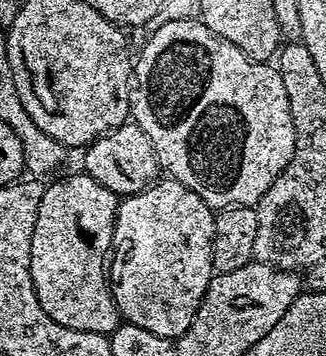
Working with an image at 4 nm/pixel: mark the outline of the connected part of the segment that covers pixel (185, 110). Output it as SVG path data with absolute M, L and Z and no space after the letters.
M195 19L166 23L149 34L142 54L136 57L130 117L152 139L163 170L184 187L196 191L211 209L233 205L257 206L288 167L296 147L296 131L284 79L273 64L253 61L240 47L220 39Z

